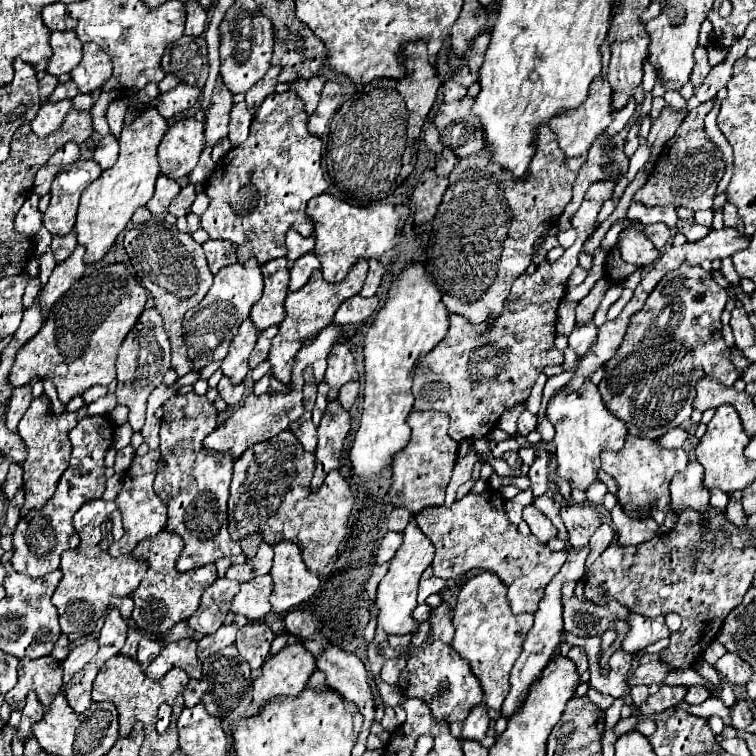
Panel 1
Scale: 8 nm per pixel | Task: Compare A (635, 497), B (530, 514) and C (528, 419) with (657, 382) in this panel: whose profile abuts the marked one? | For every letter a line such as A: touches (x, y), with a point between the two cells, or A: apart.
A: touches (642, 436)
B: apart
C: apart

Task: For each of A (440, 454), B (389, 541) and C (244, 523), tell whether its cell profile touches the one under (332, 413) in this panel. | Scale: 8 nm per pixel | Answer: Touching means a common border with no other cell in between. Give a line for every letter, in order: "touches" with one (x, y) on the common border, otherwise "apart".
A: apart
B: apart
C: touches (313, 474)

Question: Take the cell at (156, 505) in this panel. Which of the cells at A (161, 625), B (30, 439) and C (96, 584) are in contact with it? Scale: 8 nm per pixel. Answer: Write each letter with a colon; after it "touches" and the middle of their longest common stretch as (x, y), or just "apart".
A: touches (147, 538)
B: apart
C: touches (118, 555)

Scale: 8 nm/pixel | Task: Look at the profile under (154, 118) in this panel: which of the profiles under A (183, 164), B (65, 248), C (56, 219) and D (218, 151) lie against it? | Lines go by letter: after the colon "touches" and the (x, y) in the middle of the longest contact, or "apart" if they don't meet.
A: touches (157, 150)
B: touches (76, 236)
C: touches (80, 197)
D: apart

